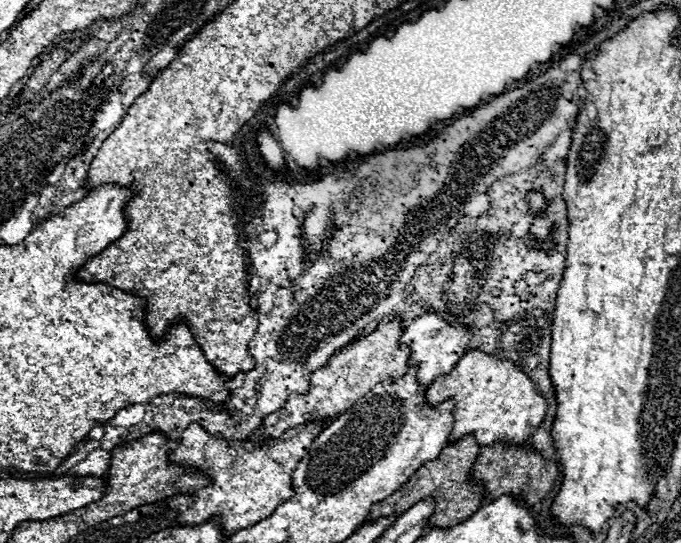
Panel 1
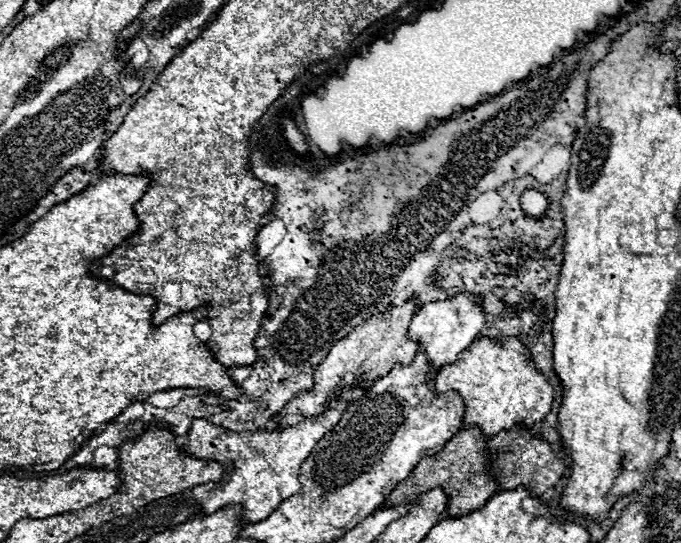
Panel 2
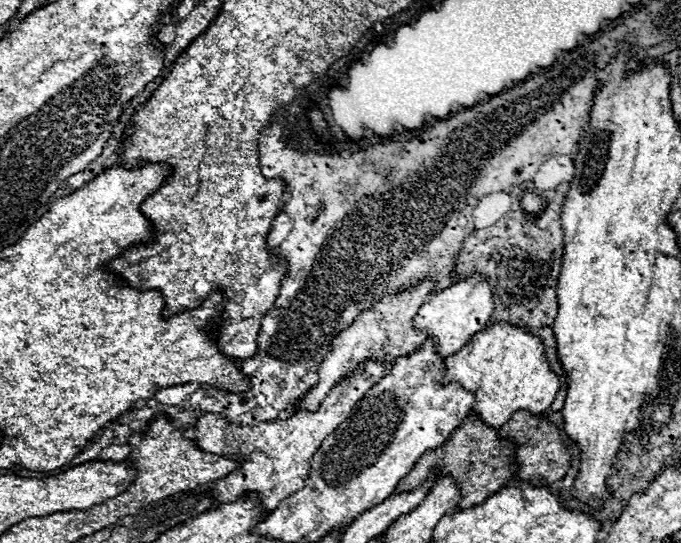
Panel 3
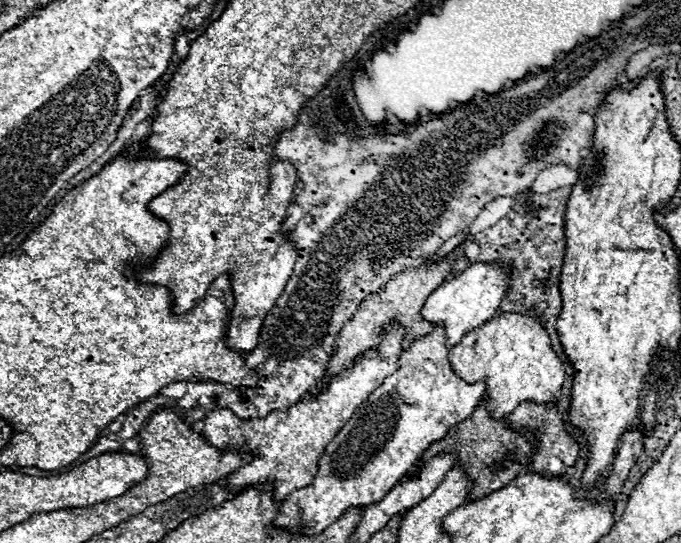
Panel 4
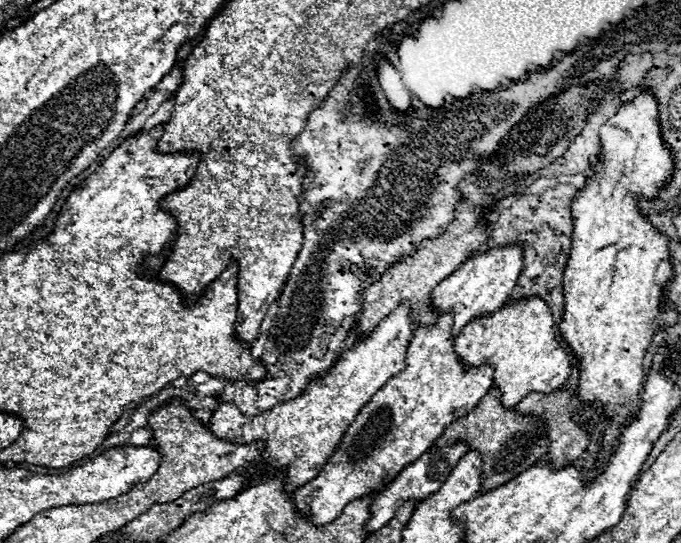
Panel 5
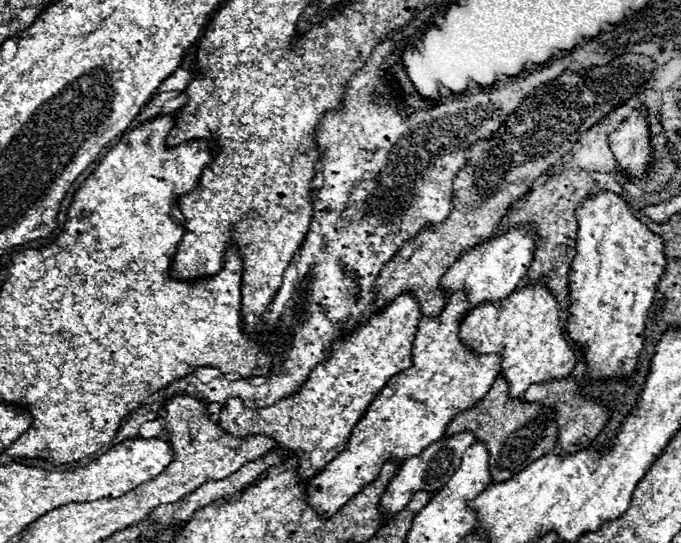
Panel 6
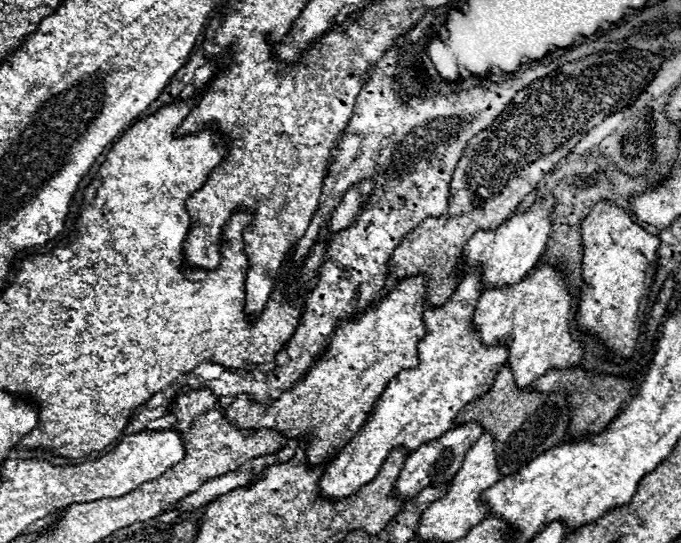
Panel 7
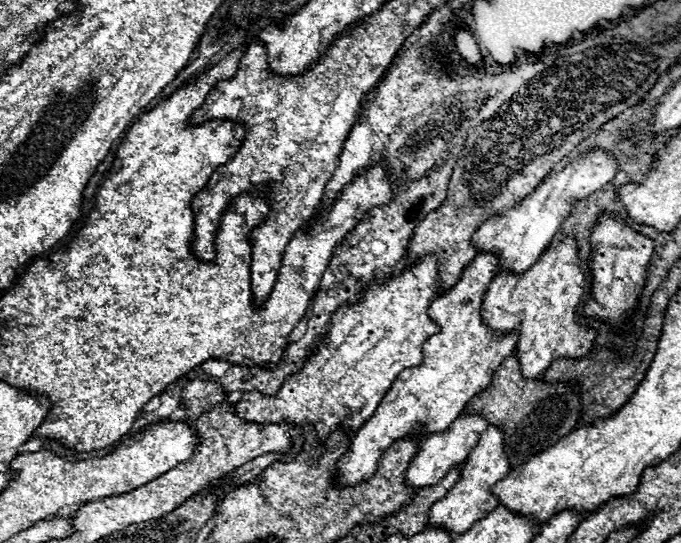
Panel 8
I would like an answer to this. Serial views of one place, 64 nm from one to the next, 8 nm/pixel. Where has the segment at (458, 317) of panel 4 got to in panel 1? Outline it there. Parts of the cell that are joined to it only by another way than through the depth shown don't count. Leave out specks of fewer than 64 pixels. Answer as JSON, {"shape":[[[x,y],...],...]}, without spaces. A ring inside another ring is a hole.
{"shape":[[[422,314],[414,318],[414,322],[406,328],[400,344],[406,344],[410,348],[410,366],[418,366],[418,382],[426,390],[436,376],[448,374],[448,370],[462,358],[468,340],[470,334],[464,332],[464,326],[460,322],[448,322],[444,314]]]}

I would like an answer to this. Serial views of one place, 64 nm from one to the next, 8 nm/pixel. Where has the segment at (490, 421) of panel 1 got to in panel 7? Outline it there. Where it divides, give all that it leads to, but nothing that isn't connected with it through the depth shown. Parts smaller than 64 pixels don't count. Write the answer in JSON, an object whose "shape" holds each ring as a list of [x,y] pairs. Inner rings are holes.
{"shape":[[[552,266],[528,272],[518,284],[504,290],[488,290],[480,296],[472,316],[472,326],[486,346],[508,346],[508,366],[520,390],[550,370],[572,368],[580,362],[584,346],[570,332],[572,294],[562,276]]]}

